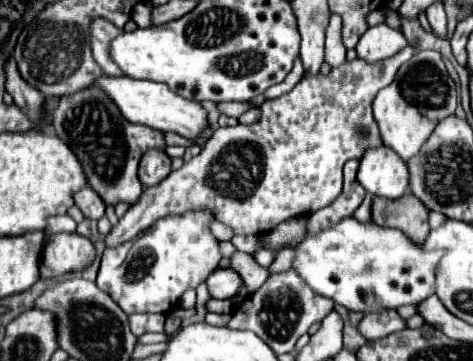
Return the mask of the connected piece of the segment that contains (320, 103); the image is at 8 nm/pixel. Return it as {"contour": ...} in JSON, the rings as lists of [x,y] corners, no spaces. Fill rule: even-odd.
{"contour":[[[407,45],[403,51],[381,63],[371,65],[363,59],[355,59],[331,69],[331,73],[325,77],[303,77],[299,85],[295,85],[287,95],[267,99],[261,105],[263,115],[257,123],[215,129],[199,155],[187,161],[179,171],[171,171],[171,175],[165,177],[159,185],[147,187],[141,193],[139,201],[127,209],[127,213],[105,237],[105,247],[117,247],[133,239],[139,231],[151,227],[157,219],[169,213],[183,213],[187,209],[213,209],[217,219],[233,227],[237,235],[265,235],[291,217],[311,215],[317,209],[329,205],[341,193],[345,161],[361,159],[365,149],[381,145],[379,129],[371,113],[371,103],[379,89],[393,81],[397,69],[411,59],[415,49],[415,45]]]}

